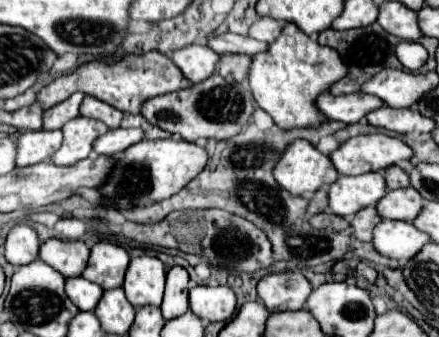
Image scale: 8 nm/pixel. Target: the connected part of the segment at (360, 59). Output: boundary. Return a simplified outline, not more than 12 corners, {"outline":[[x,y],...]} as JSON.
{"outline":[[376,22],[326,30],[318,42],[338,50],[350,68],[330,88],[360,92],[382,68],[402,68],[398,40]]}

